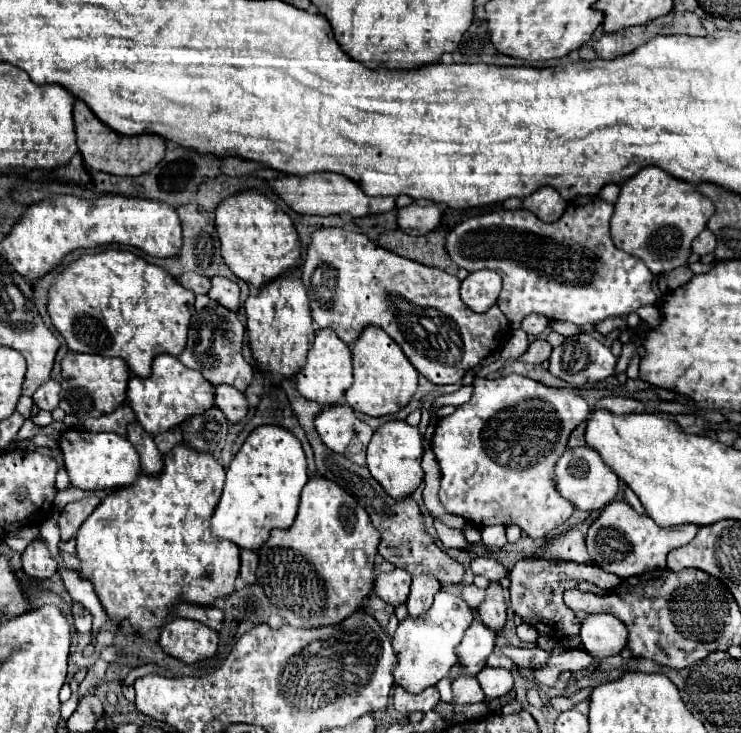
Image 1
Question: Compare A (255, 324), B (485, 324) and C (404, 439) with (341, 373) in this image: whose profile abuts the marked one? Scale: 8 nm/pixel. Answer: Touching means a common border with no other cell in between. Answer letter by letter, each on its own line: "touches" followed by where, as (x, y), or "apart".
A: touches (306, 353)
B: touches (334, 334)
C: apart

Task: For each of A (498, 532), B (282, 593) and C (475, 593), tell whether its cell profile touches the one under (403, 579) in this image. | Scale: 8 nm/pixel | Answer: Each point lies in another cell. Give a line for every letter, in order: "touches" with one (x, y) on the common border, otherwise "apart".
A: apart
B: touches (373, 582)
C: apart

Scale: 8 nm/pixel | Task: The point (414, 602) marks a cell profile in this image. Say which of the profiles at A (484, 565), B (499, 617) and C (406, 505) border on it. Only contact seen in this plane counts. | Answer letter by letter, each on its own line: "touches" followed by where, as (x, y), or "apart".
A: apart
B: apart
C: touches (429, 575)

